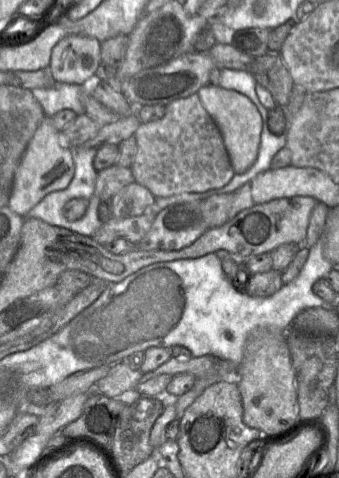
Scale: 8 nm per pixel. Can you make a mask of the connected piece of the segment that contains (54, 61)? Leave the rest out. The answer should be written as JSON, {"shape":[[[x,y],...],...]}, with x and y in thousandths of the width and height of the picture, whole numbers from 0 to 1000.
{"shape":[[[204,73],[153,103],[145,144],[165,172],[263,178],[298,132],[298,88],[274,77]]]}

